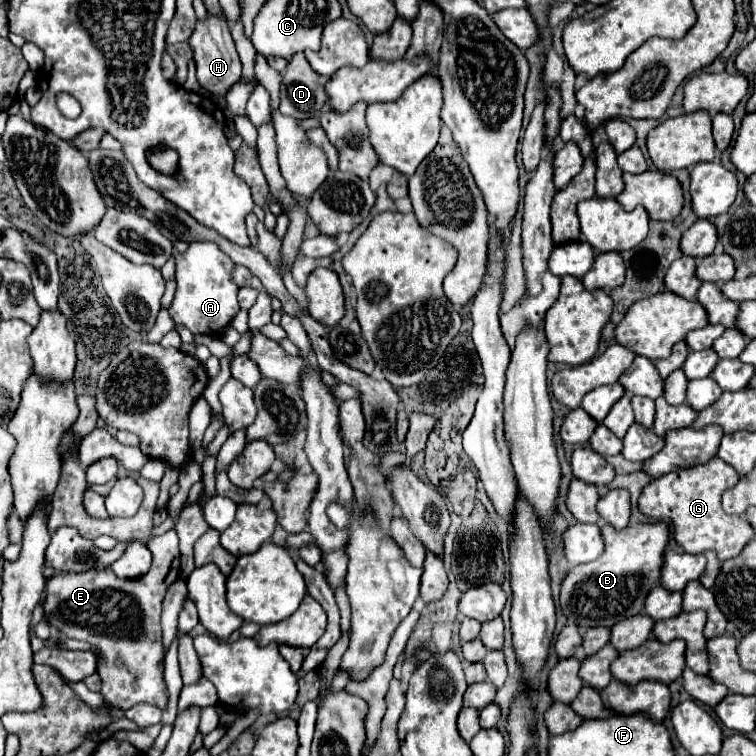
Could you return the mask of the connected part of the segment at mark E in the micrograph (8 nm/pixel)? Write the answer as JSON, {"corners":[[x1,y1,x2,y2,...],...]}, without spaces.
{"corners":[[175,529,149,541,153,565,137,579,117,579,111,567,85,573,55,573,47,579,43,617,61,635,85,641,99,653,97,673,101,675,101,697,105,705,127,711,145,701,167,709,167,685,163,679,165,647,161,643,161,603,167,587,180,576,179,537]]}

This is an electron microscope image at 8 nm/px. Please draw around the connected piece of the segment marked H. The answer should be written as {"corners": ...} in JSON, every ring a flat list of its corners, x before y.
{"corners":[[209,15,209,21,205,21,205,25,197,23,189,45,193,49,195,55,195,63,197,63,197,79,201,83,201,87,219,103,225,103,225,93,229,91,229,87,233,83,237,83,241,79,241,61,231,37,231,29,223,19,217,19,213,15]]}

